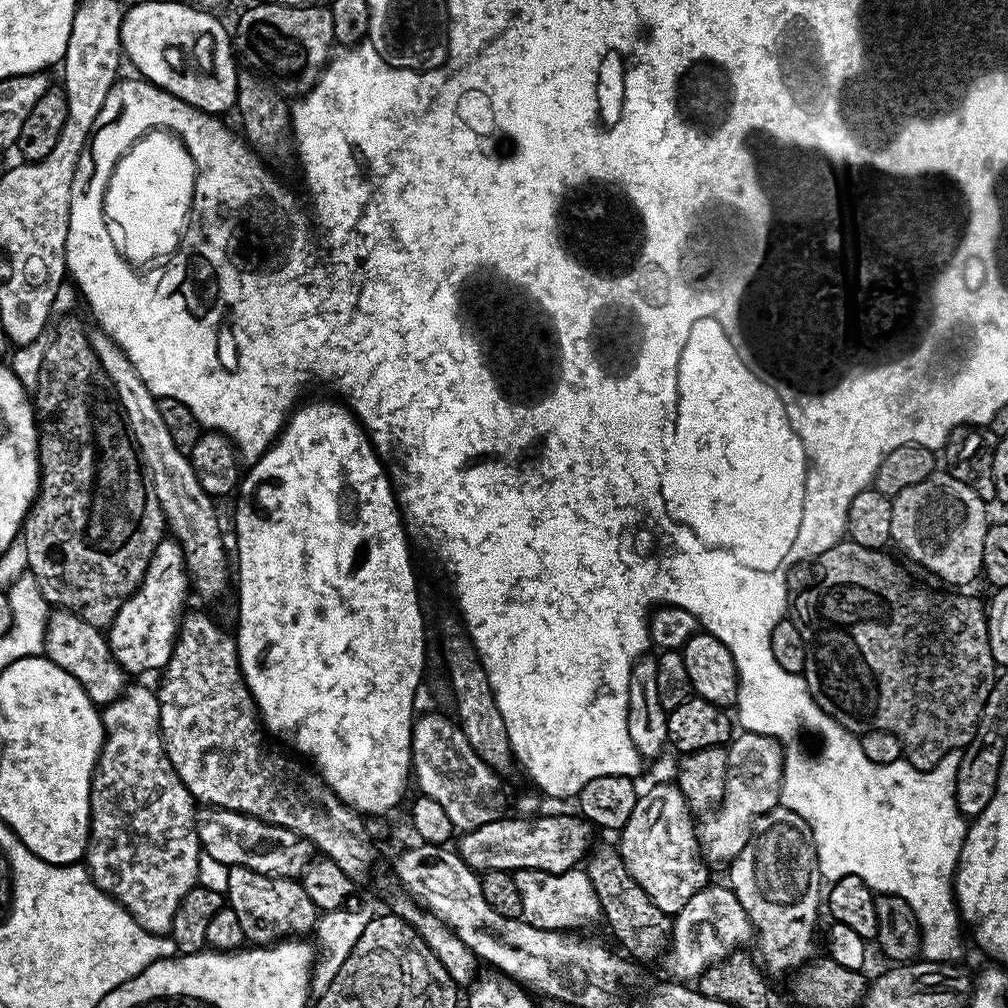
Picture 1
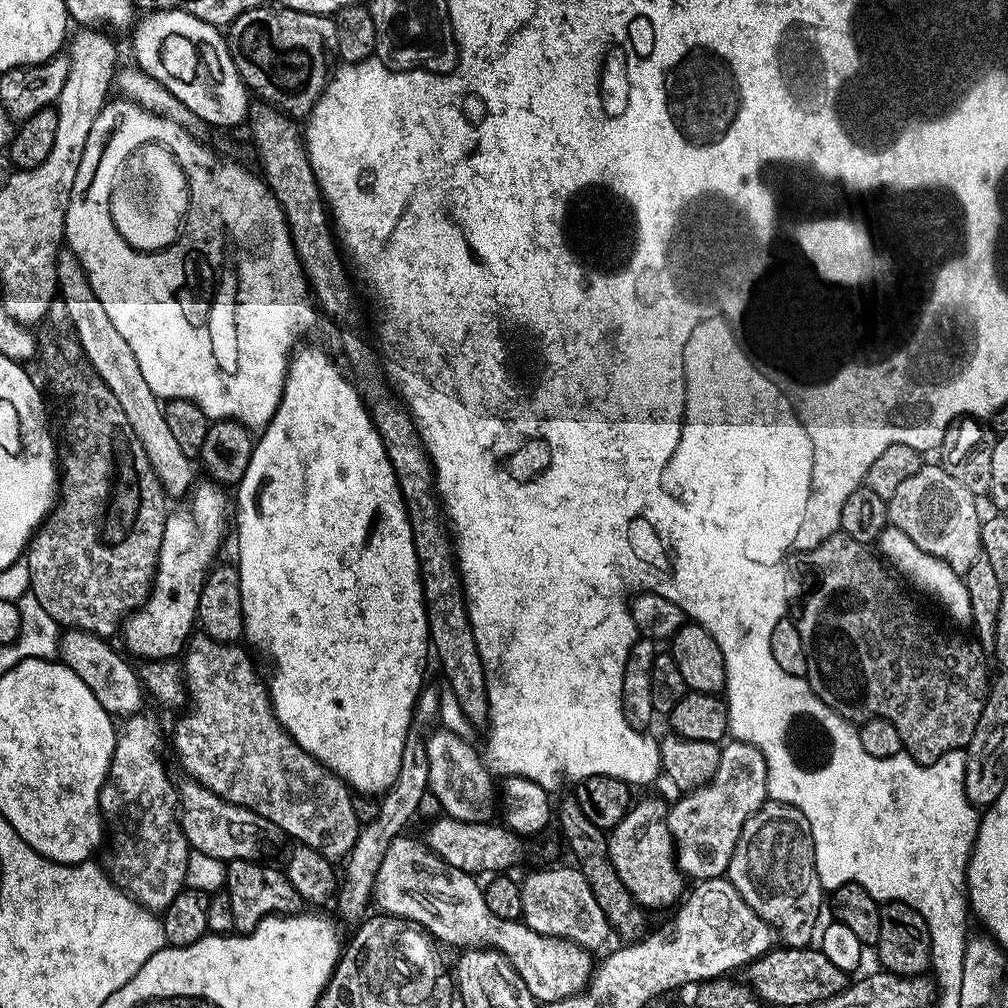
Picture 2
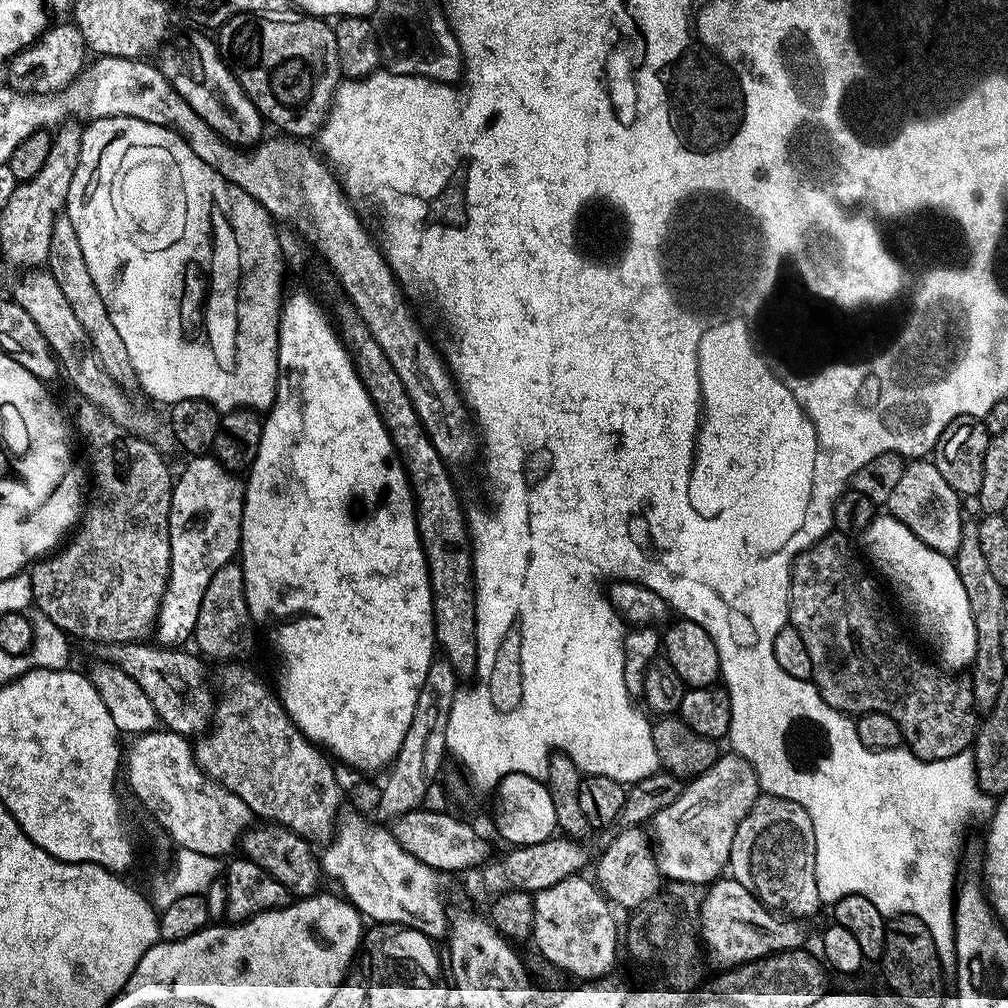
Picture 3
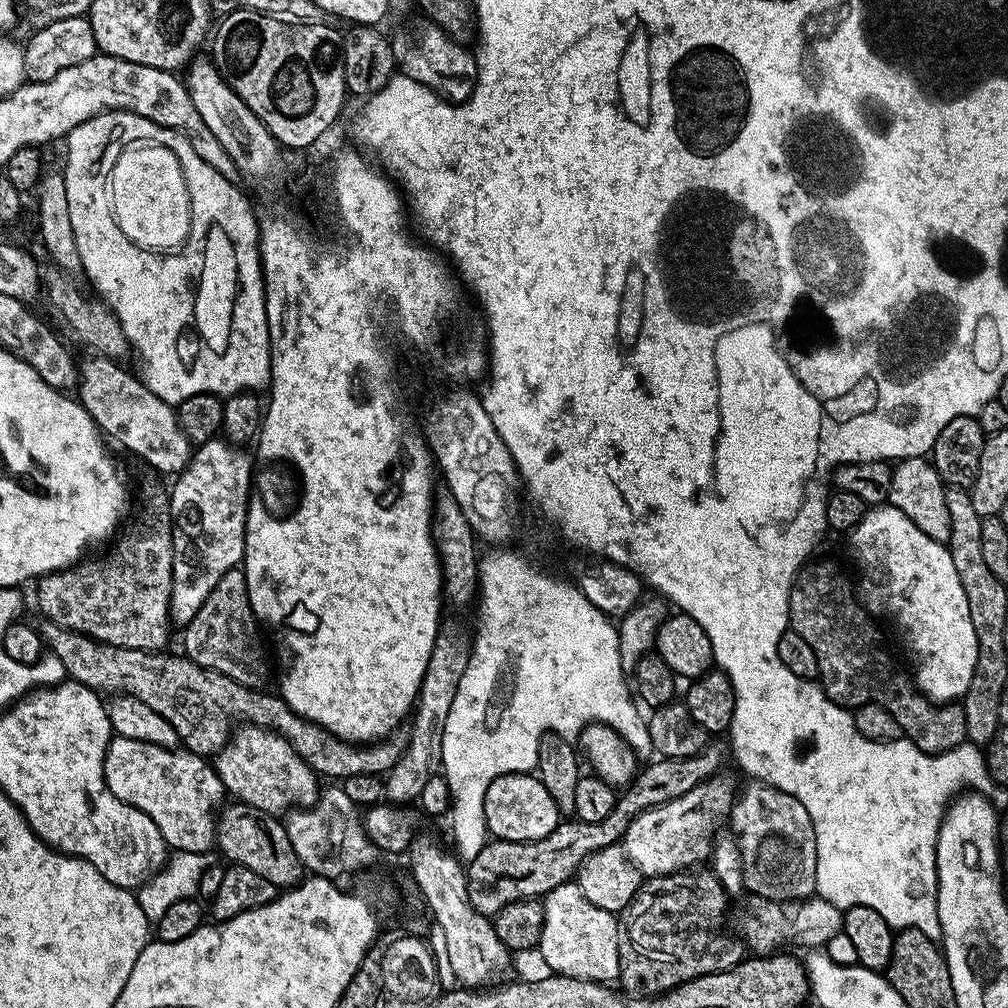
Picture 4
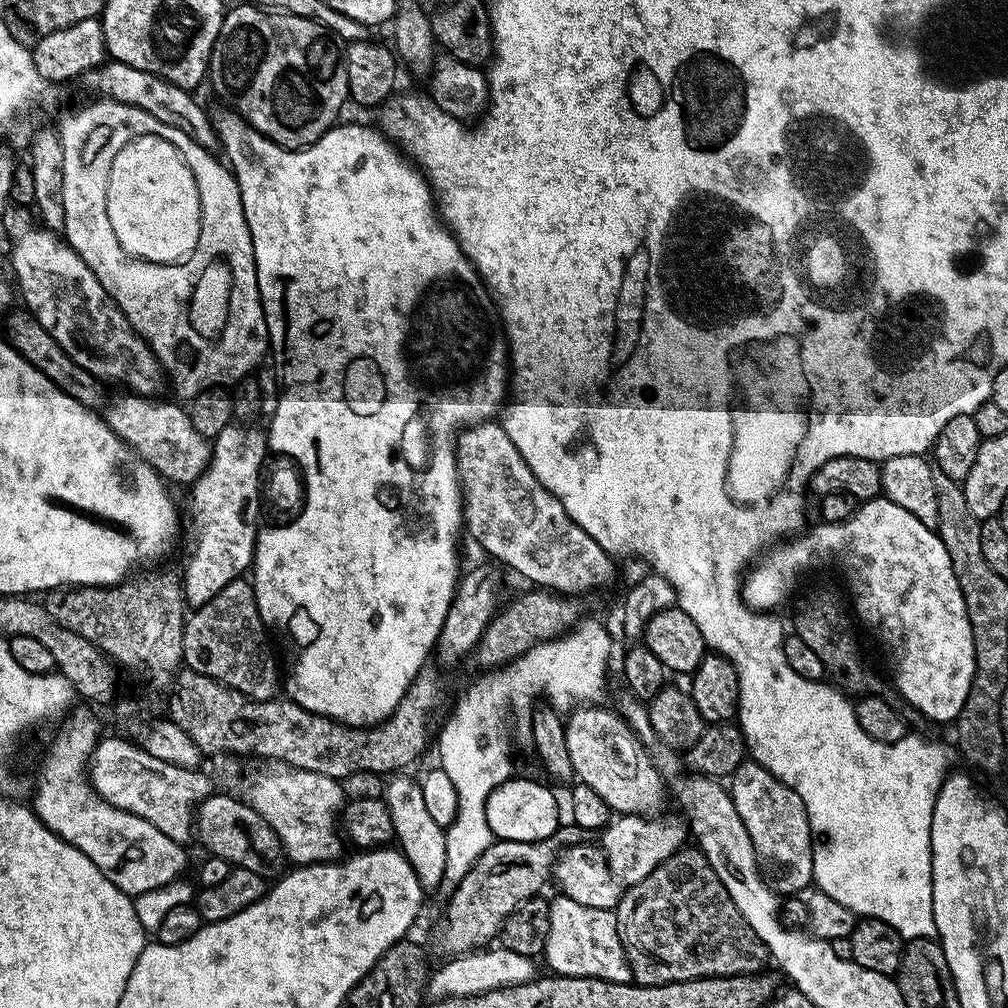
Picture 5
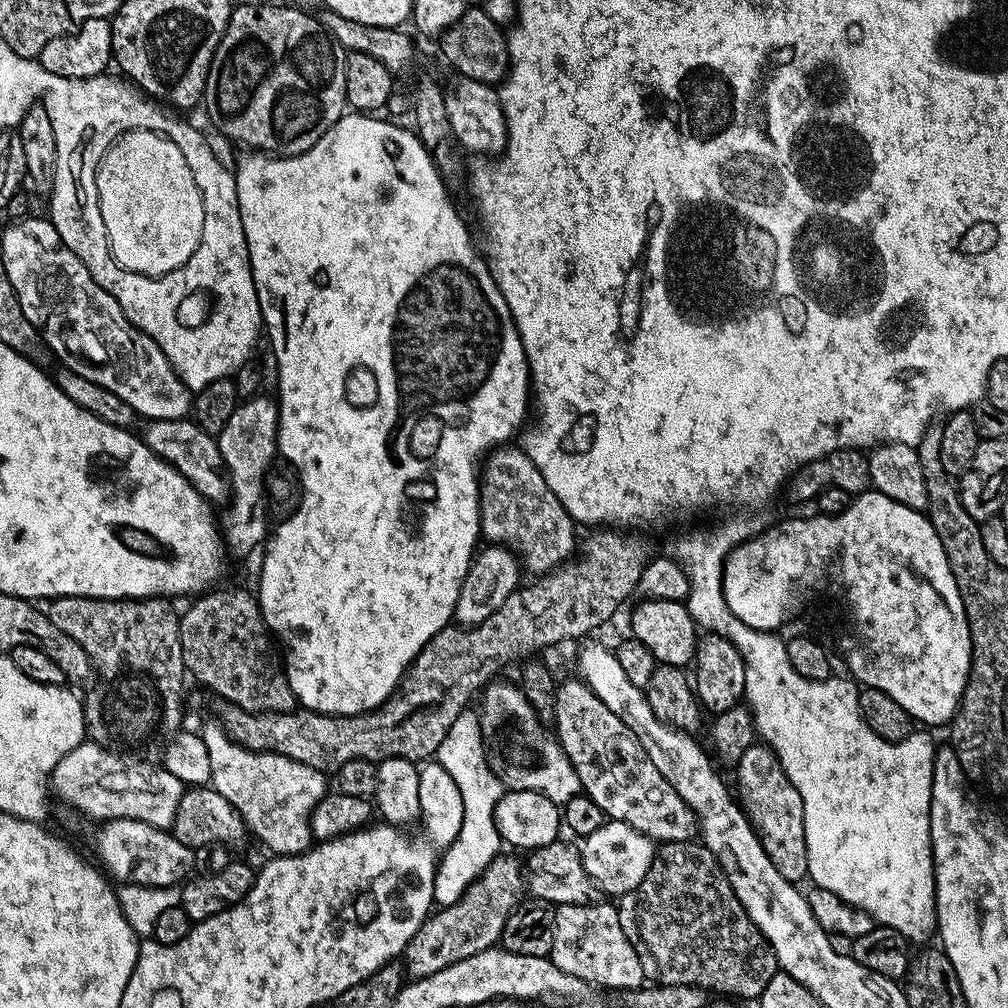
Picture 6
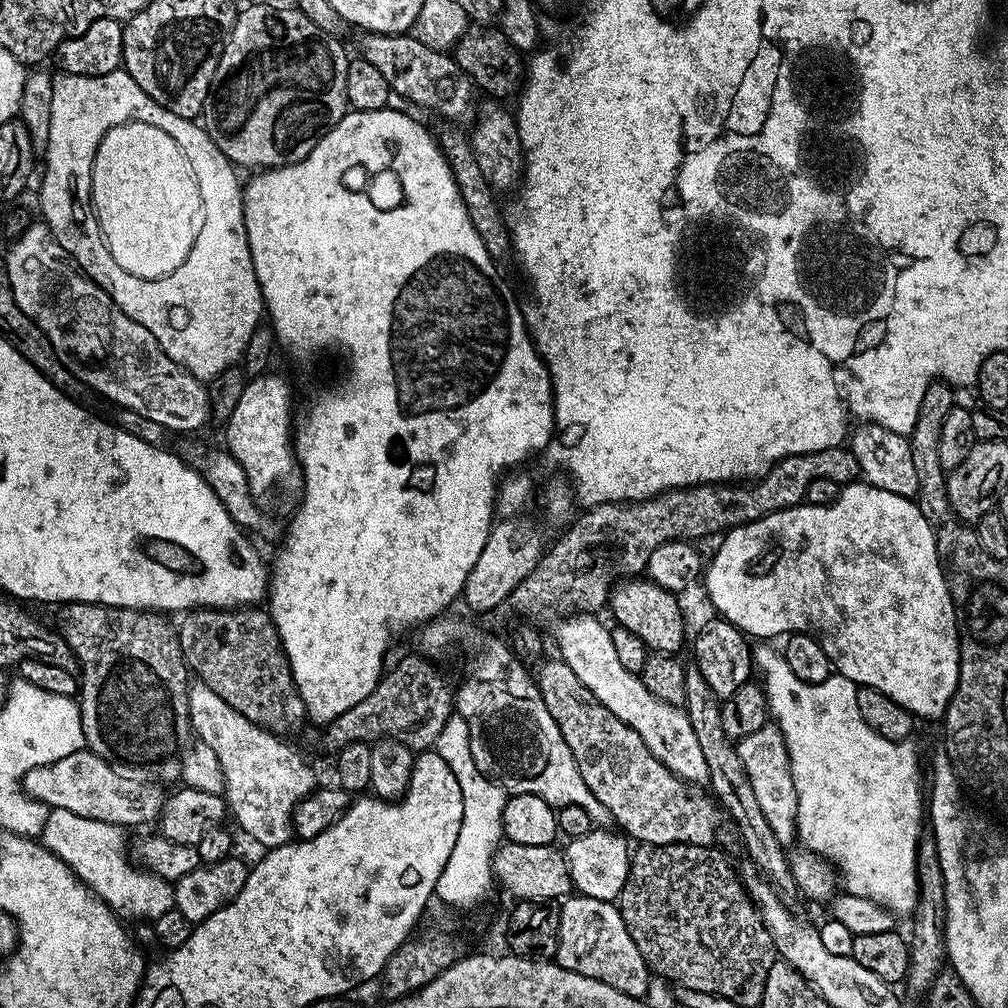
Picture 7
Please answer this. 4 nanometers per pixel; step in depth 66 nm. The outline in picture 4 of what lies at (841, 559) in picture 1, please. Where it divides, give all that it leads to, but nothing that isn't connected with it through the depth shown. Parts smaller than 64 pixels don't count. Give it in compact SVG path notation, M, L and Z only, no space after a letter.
M820 560L817 564L811 564L797 575L792 590L788 593L788 622L791 631L797 632L810 646L810 650L814 650L814 658L818 658L818 683L828 698L849 710L855 710L864 704L877 704L890 710L890 714L894 714L894 719L898 721L898 726L902 726L904 736L913 740L923 752L949 752L965 743L968 735L963 707L956 702L933 706L910 679L909 673L907 676L892 665L887 650L880 645L877 621L858 599L857 589L853 581L852 584L848 581L847 574L832 560Z

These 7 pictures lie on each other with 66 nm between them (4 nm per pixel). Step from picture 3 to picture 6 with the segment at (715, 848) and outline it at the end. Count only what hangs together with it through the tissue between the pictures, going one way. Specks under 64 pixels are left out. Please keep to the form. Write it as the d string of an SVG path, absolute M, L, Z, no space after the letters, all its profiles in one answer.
M608 820L594 834L583 837L578 851L582 858L584 872L601 893L619 898L634 890L646 878L656 856L657 845L649 836L643 836L638 830L626 826L626 822Z

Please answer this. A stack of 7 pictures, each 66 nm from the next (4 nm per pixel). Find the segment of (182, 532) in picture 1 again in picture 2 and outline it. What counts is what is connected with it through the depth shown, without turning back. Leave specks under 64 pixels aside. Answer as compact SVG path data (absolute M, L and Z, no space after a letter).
M64 250L57 256L56 286L59 299L61 301L64 299L64 312L68 315L69 322L76 327L74 338L80 344L83 359L85 361L88 359L92 363L93 370L97 372L93 373L119 402L119 415L124 416L125 422L132 427L132 432L136 435L135 443L140 446L153 472L164 485L165 493L173 497L174 495L183 497L193 483L193 457L182 454L177 440L166 427L161 401L150 390L150 386L146 386L146 378L142 378L142 370L138 366L138 358L134 358L134 350L130 350L126 338L122 338L122 334L118 334L117 328L114 327L114 322L110 322L102 302L98 302L86 270L82 270L75 251Z

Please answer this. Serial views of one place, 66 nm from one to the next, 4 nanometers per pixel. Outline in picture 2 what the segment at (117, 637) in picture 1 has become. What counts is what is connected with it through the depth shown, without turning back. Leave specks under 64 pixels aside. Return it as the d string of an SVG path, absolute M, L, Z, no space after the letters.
M197 483L191 489L187 497L188 504L181 508L173 507L169 511L166 530L162 530L162 546L156 560L152 590L148 593L147 600L131 613L122 625L125 646L134 655L141 656L141 661L179 657L197 627L200 591L217 559L215 556L220 552L224 531L227 528L229 531L230 528L229 493L227 496L224 493L227 491L217 483L205 483Z

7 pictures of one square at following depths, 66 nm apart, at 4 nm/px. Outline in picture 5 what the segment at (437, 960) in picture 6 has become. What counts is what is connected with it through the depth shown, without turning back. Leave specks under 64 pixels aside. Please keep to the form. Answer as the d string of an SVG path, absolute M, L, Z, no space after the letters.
M571 822L560 826L544 841L520 842L497 839L470 866L466 878L455 881L448 909L444 912L444 925L436 936L436 944L444 954L463 954L483 949L499 937L500 927L522 902L541 895L544 883L549 883L552 869L566 848L583 844L586 833Z

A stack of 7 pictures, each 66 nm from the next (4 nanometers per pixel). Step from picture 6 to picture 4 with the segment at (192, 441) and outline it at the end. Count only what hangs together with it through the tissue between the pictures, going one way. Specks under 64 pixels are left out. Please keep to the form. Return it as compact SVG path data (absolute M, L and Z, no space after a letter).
M97 355L88 359L92 360L86 361L84 365L81 363L78 368L78 399L101 433L109 441L117 440L126 451L133 452L156 471L165 472L169 478L183 472L184 467L192 461L194 446L186 438L186 434L182 434L182 426L178 426L175 407L150 391L139 375L128 376L127 370L119 368L121 365L117 361Z

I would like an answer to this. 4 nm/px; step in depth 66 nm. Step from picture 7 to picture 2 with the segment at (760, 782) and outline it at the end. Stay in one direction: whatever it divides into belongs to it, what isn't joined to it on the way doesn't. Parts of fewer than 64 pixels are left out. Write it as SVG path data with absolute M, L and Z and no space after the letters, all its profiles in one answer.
M766 802L762 805L742 826L742 834L738 838L738 846L734 846L726 878L735 886L738 894L742 894L746 906L750 906L754 914L758 914L772 927L781 945L807 948L813 943L818 932L816 919L820 916L820 907L823 904L825 907L826 893L820 887L810 822L806 814L802 814L802 810L789 804L775 802Z

